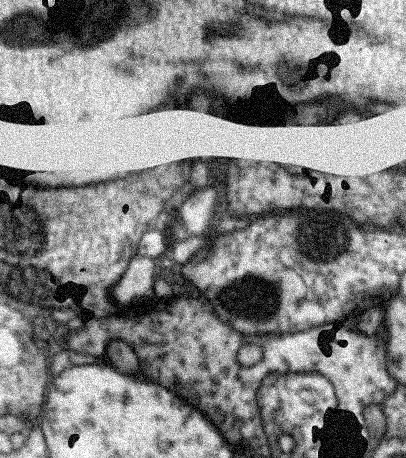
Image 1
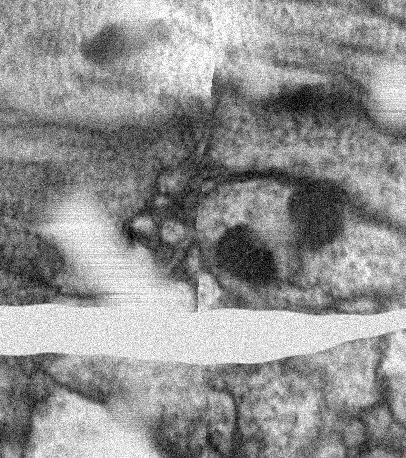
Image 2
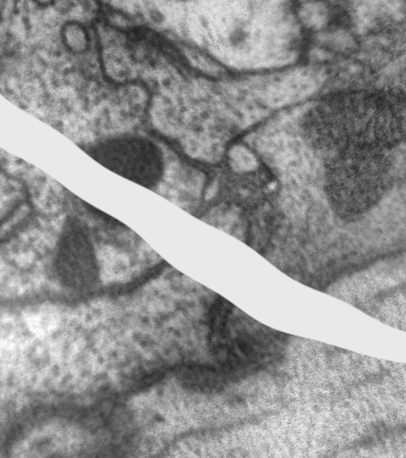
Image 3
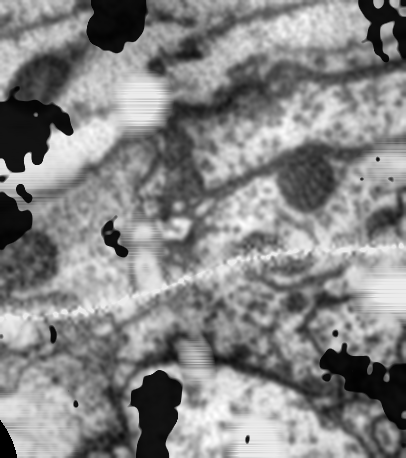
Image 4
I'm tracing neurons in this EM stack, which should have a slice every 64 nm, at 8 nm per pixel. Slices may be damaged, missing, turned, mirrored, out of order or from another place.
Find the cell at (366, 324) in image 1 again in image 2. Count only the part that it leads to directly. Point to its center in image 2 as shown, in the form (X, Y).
(362, 306)

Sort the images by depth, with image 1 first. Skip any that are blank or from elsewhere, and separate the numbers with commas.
1, 4, 2, 3

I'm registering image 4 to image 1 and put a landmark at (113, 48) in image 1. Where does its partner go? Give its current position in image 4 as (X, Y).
(68, 105)

